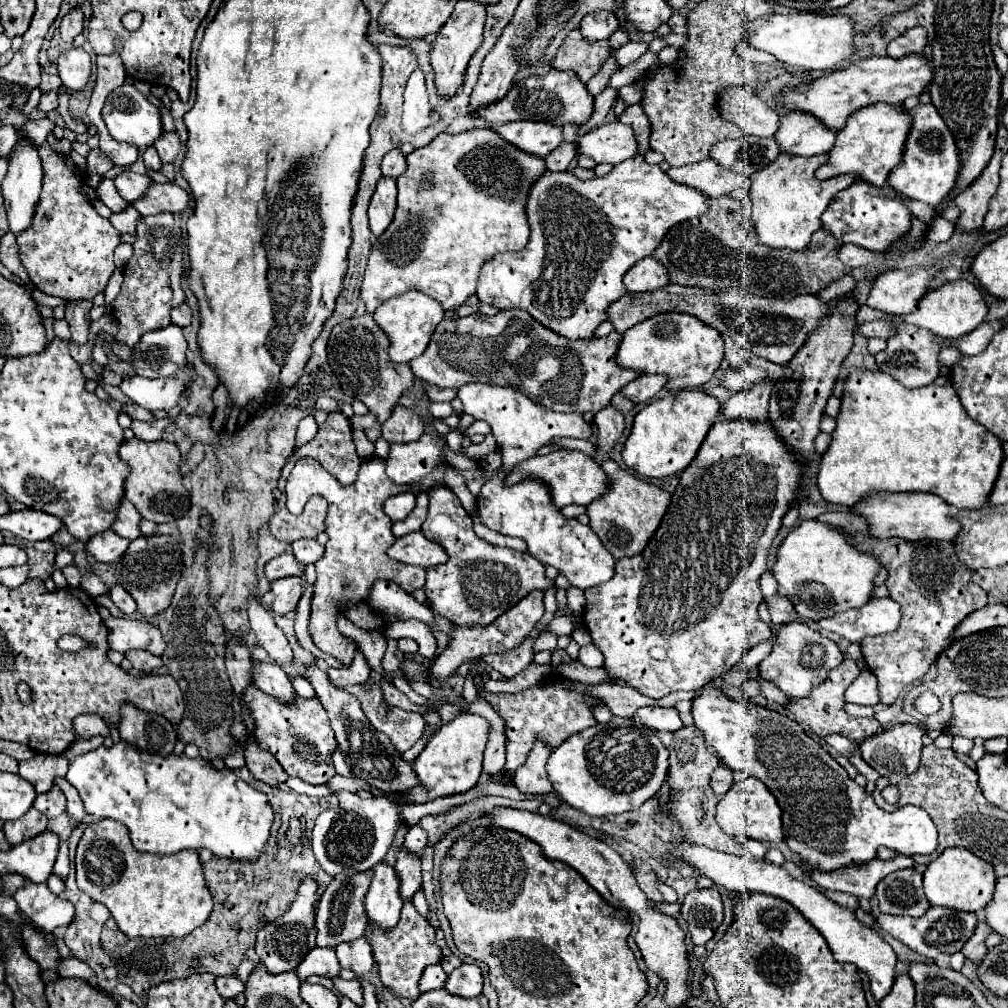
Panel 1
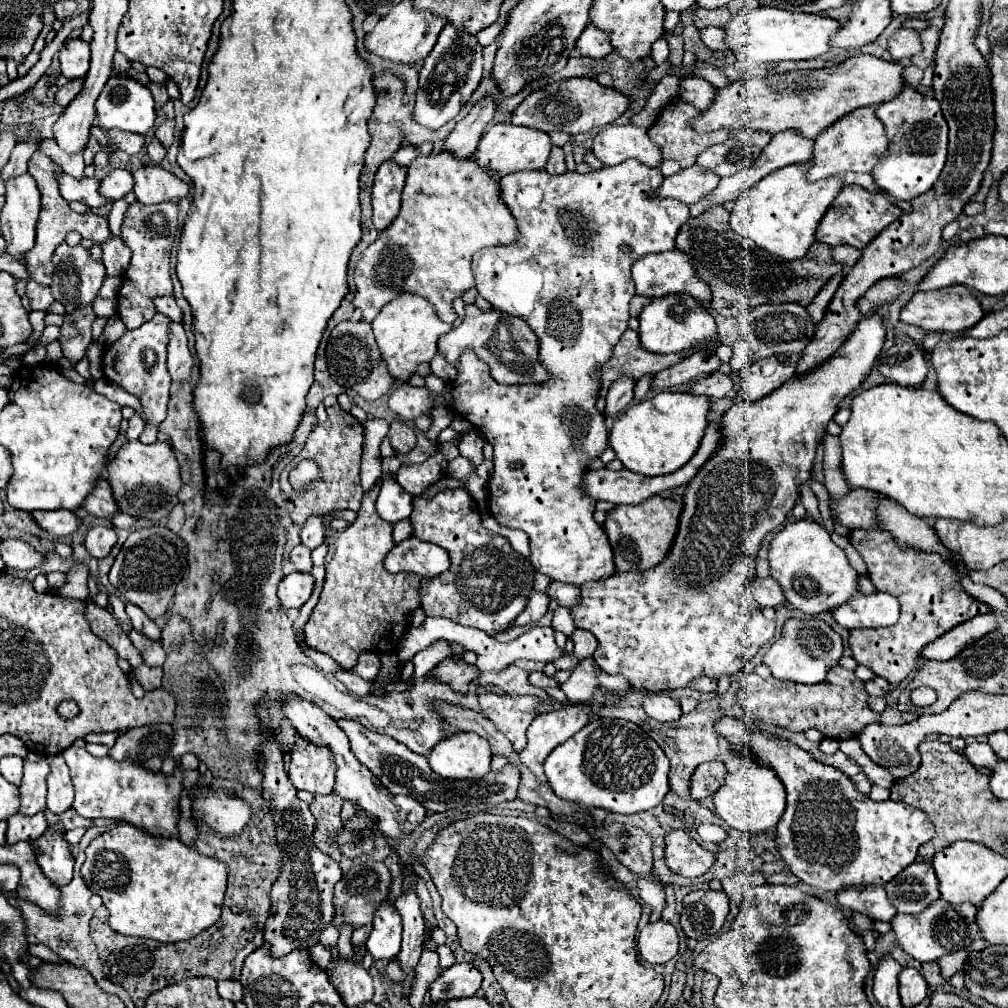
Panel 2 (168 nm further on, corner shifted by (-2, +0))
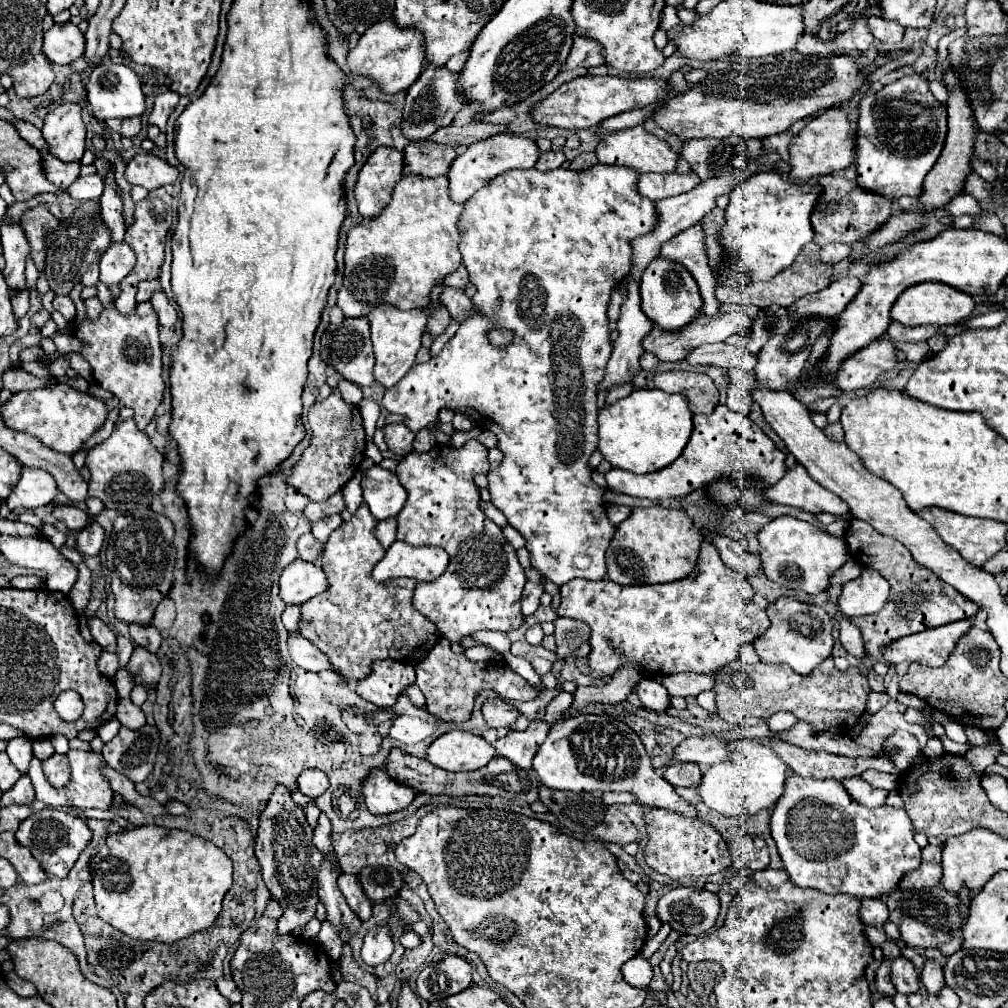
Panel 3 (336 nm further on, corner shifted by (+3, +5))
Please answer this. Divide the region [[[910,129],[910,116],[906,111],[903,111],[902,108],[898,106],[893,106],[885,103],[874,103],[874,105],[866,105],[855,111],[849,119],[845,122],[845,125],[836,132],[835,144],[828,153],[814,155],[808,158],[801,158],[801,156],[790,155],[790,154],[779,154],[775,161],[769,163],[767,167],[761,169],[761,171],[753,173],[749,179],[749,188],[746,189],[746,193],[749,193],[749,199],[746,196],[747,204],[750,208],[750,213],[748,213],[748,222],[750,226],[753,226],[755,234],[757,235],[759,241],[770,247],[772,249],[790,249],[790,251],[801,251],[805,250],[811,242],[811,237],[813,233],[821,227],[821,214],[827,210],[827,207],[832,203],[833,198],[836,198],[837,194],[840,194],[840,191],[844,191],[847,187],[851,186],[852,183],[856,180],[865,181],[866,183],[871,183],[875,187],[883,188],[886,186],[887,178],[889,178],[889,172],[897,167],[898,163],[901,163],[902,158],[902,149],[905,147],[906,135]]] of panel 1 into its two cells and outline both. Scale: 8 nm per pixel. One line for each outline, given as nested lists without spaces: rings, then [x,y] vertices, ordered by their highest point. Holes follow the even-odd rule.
[[[874,103],[874,105],[866,105],[866,107],[858,109],[849,116],[842,129],[836,132],[835,144],[828,152],[828,160],[815,171],[815,178],[824,180],[838,175],[852,174],[855,175],[856,180],[883,188],[887,185],[889,172],[897,167],[898,163],[901,163],[902,149],[905,147],[906,135],[909,129],[910,116],[898,106]]]
[[[828,153],[808,158],[801,158],[801,156],[790,154],[779,154],[777,159],[769,163],[767,167],[748,177],[749,188],[746,189],[746,193],[749,193],[749,199],[746,196],[746,201],[750,208],[748,222],[750,226],[753,226],[755,234],[763,245],[772,249],[805,250],[811,242],[813,233],[818,229],[822,229],[821,214],[827,210],[833,198],[836,198],[840,191],[844,191],[856,181],[855,175],[852,174],[838,175],[824,180],[816,179],[815,171],[817,171],[818,167],[824,165],[826,160],[828,160]]]

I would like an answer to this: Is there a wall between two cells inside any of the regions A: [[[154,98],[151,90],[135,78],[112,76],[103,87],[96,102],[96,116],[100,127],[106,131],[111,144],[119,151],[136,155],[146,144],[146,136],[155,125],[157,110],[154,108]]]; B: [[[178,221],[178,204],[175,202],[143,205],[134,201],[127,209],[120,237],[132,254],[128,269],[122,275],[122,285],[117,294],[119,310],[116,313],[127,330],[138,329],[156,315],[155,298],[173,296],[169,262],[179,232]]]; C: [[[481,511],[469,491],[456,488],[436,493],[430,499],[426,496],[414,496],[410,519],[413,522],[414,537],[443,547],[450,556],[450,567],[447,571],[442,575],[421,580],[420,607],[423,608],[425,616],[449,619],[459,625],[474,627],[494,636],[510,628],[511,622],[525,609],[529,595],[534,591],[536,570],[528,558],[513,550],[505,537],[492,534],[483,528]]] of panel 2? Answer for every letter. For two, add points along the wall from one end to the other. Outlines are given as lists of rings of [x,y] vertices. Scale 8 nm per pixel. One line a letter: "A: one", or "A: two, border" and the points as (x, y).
A: two, border (105, 130), (119, 129), (145, 136)
B: one
C: one

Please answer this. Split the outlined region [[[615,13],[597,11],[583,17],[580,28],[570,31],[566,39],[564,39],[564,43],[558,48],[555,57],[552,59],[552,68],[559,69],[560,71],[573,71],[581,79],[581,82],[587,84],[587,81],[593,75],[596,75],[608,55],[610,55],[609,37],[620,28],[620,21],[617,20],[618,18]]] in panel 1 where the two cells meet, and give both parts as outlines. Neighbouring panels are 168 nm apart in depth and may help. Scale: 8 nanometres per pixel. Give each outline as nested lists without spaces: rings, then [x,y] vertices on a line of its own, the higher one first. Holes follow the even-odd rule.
[[[597,11],[583,17],[580,23],[580,31],[586,42],[601,42],[609,40],[614,31],[620,28],[620,21],[616,12]]]
[[[575,28],[569,32],[564,43],[558,48],[552,59],[552,68],[573,71],[581,82],[587,84],[587,81],[603,66],[610,51],[608,40],[586,42],[580,28]]]

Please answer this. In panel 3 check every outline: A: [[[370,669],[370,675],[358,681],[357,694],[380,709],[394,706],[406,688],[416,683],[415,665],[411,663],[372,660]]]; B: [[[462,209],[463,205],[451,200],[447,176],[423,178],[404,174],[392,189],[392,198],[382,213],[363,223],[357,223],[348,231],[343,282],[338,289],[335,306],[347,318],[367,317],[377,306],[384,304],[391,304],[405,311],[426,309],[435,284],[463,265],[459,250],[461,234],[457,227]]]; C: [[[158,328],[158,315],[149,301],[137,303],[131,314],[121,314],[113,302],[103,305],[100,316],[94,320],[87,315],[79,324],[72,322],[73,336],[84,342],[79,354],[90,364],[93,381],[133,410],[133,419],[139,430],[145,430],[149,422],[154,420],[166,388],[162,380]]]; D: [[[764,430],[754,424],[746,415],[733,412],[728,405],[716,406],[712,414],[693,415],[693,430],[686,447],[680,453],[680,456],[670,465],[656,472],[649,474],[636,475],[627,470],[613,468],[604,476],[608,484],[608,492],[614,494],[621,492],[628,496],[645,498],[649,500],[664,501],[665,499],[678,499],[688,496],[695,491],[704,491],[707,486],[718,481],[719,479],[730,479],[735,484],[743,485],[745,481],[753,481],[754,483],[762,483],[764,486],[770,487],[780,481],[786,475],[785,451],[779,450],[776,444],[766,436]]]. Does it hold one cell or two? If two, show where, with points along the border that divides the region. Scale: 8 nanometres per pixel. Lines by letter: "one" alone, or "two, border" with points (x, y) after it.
A: one
B: one
C: one
D: one

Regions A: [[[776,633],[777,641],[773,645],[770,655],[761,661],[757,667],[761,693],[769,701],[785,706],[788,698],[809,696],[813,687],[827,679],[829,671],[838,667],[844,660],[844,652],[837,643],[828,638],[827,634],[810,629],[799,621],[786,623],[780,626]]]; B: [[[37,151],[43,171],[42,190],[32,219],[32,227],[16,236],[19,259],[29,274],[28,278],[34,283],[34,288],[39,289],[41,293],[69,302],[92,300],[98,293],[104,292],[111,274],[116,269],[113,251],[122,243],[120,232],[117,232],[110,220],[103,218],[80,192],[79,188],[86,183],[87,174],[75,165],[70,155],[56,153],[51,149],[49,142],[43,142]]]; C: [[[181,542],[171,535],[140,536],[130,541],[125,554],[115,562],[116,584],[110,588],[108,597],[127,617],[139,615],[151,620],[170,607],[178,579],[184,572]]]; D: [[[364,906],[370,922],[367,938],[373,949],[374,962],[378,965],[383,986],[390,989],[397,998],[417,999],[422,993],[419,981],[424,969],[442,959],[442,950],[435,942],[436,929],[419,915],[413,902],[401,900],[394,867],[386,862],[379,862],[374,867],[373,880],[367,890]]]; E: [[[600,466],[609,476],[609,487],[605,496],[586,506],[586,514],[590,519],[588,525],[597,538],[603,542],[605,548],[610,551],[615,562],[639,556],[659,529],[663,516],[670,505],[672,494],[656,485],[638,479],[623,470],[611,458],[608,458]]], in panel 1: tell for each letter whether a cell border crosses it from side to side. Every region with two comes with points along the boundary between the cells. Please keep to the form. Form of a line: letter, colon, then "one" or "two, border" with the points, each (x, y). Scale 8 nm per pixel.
A: two, border (758, 676), (760, 675), (766, 680), (771, 681), (787, 698)
B: one
C: two, border (116, 584), (120, 584), (132, 598), (137, 614)
D: two, border (404, 902), (398, 921), (387, 932), (370, 924)
E: one

